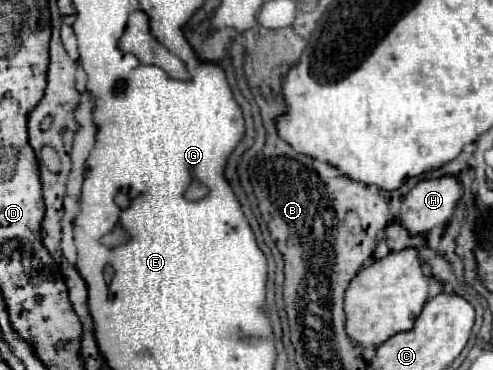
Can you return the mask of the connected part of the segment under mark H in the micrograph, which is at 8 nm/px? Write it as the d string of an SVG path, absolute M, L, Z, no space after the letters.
M454 176L420 180L402 200L398 222L410 236L428 234L434 226L446 224L462 194Z

